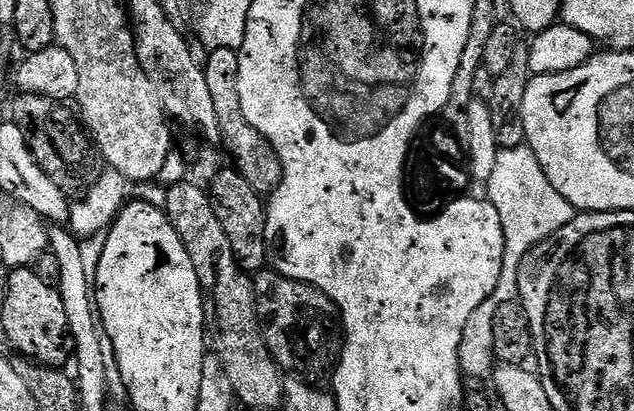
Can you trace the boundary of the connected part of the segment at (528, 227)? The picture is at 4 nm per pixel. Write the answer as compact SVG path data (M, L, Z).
M526 145L502 149L495 159L494 168L487 177L486 184L490 198L488 201L498 214L503 234L503 271L496 283L495 294L498 301L505 302L510 299L509 296L516 295L519 260L530 250L531 246L541 241L551 230L553 232L555 226L552 226L549 217L544 216L542 208L533 197L536 190L544 188L545 184L540 178L536 155Z

